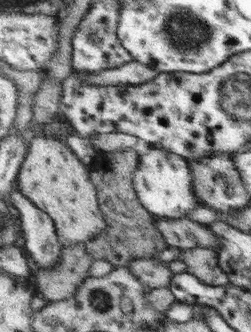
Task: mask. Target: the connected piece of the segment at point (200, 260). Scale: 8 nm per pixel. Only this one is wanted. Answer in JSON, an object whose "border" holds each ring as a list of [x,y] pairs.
{"border":[[[184,249],[181,260],[187,264],[187,271],[211,286],[227,286],[231,283],[229,274],[221,268],[218,252],[215,249]]]}

